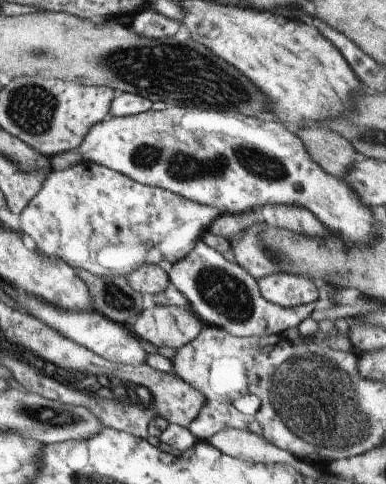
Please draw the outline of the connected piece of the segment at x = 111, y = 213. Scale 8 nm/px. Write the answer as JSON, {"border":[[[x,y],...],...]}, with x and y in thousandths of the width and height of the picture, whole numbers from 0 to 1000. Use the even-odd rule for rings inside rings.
{"border":[[[212,331],[187,347],[130,353],[104,393],[47,442],[44,473],[88,496],[88,517],[150,533],[181,554],[225,558],[254,570],[321,572],[373,545],[430,552],[461,541],[521,496],[544,459],[575,442],[554,426],[497,417],[422,388],[363,380],[269,341]]]}

